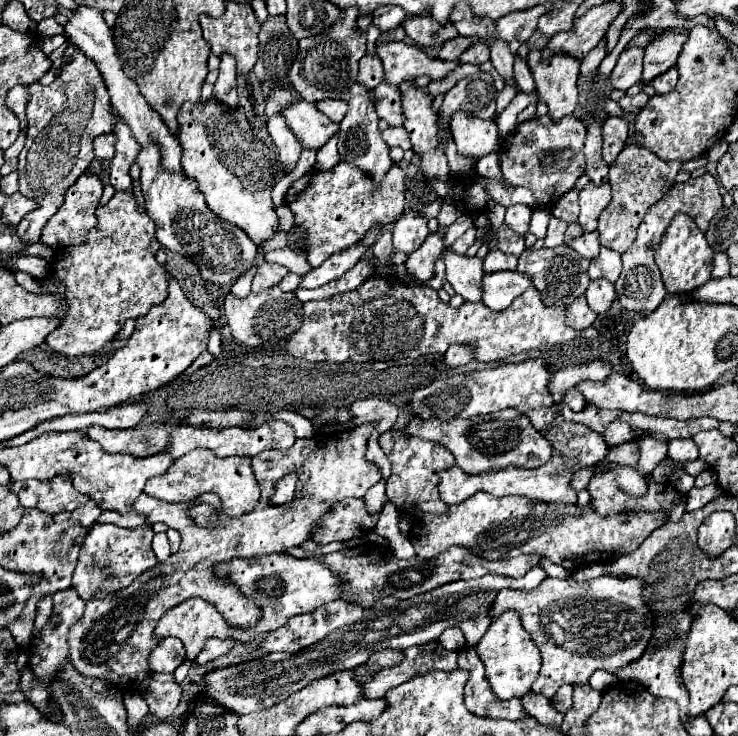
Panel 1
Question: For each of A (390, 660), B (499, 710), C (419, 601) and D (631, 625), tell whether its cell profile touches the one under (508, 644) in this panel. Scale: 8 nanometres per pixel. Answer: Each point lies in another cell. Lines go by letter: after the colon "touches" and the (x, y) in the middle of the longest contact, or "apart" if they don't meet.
A: apart
B: touches (488, 681)
C: touches (484, 634)
D: touches (530, 637)

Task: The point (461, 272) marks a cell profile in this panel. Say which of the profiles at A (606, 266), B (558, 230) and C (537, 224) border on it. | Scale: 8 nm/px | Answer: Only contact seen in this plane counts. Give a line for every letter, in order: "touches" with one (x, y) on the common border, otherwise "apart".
A: apart
B: apart
C: apart

